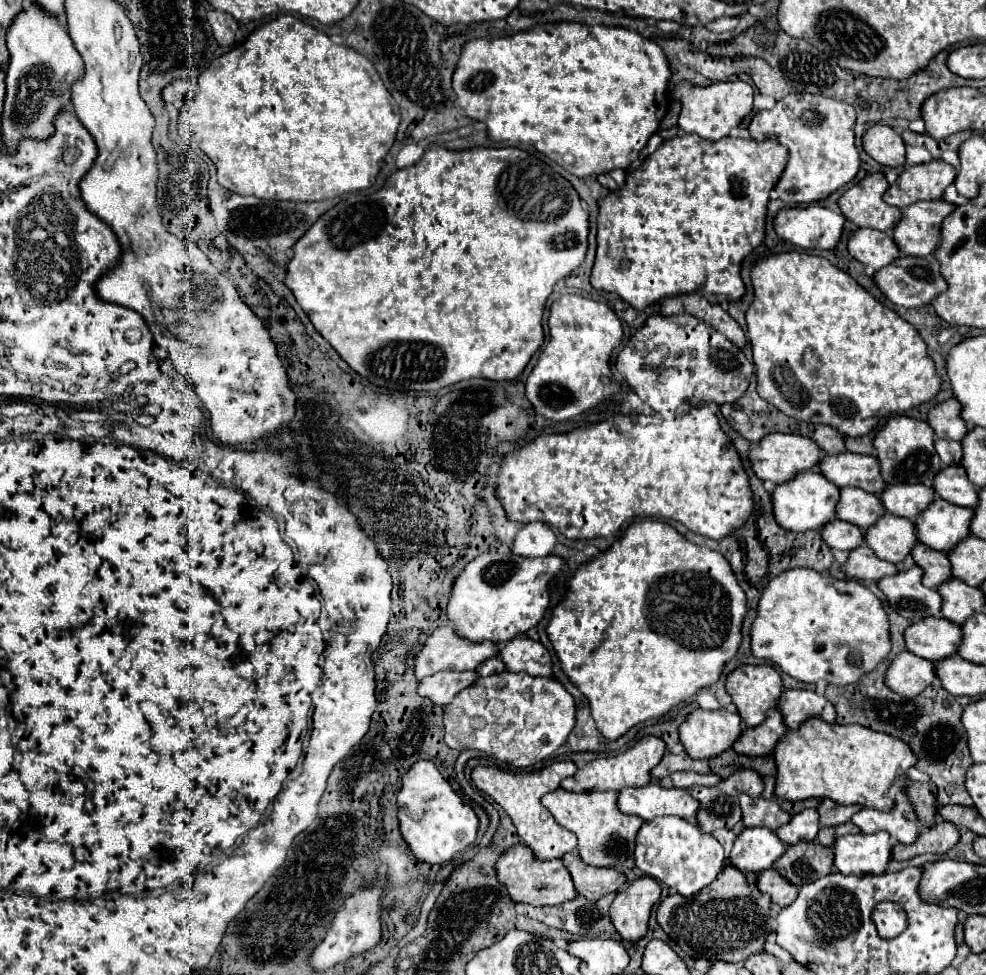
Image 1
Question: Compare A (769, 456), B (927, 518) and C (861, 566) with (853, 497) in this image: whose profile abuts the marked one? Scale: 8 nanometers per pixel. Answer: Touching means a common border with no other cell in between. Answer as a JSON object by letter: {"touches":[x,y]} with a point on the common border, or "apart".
{"A":"apart","B":"apart","C":"apart"}

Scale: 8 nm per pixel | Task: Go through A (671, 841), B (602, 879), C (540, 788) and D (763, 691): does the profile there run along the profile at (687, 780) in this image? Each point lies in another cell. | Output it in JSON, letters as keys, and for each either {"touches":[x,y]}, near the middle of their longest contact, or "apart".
{"A":"apart","B":"apart","C":"apart","D":"apart"}

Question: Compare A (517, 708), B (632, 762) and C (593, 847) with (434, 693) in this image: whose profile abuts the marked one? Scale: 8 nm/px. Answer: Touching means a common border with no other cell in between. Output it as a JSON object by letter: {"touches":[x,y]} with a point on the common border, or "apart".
{"A":{"touches":[462,690]},"B":"apart","C":"apart"}

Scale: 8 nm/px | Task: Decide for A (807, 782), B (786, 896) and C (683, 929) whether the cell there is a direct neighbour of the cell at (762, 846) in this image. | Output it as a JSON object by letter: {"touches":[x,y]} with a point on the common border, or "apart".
{"A":"apart","B":{"touches":[764,870]},"C":{"touches":[736,867]}}

